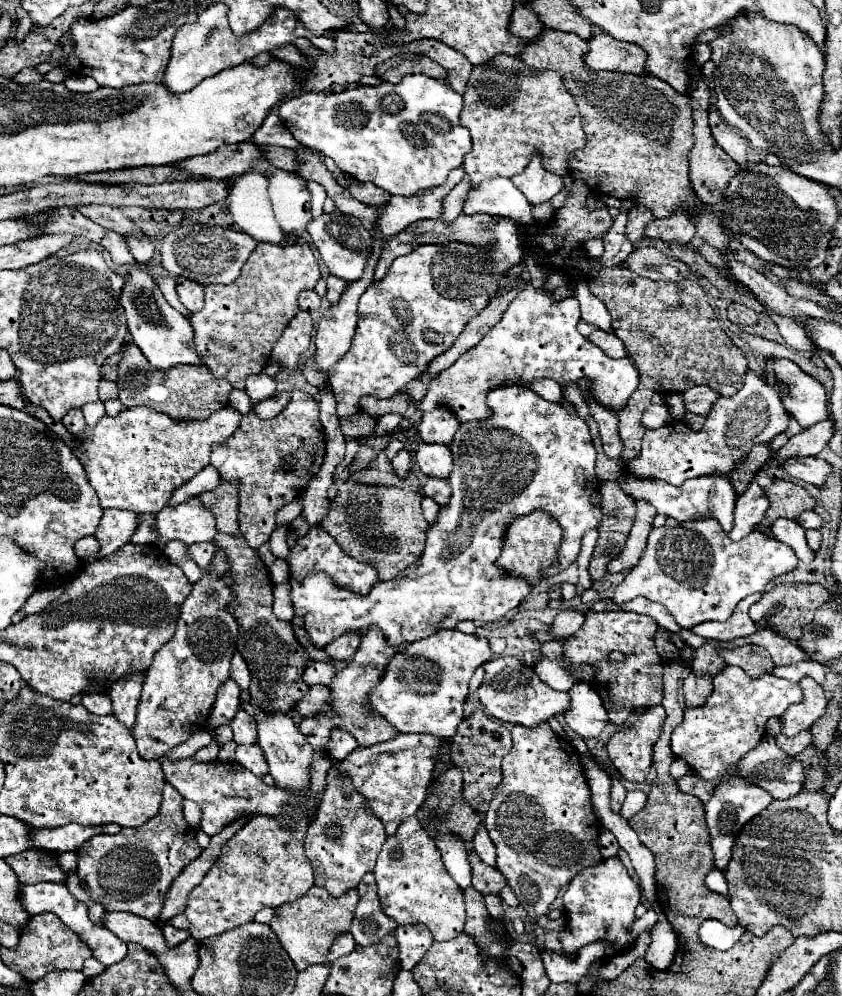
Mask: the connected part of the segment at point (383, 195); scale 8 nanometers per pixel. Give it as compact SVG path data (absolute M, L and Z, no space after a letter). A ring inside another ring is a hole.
M352 181L352 185L348 187L348 191L362 203L368 203L368 205L386 205L386 201L390 201L392 195L388 195L388 191L372 185L372 183L360 183L360 181Z

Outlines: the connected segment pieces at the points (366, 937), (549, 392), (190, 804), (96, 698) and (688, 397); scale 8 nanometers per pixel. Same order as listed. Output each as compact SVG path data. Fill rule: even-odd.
M372 873L364 875L364 879L358 885L358 893L360 893L360 901L354 911L350 933L356 945L360 947L376 945L382 937L394 933L398 923L384 915Z
M540 379L540 381L534 381L532 385L526 385L526 387L540 391L544 397L548 397L548 401L558 401L562 397L562 387L556 381L550 381L550 379Z
M184 799L182 801L182 811L184 811L184 819L188 821L188 825L194 827L194 829L200 829L200 817L202 817L200 807L194 801Z
M84 695L82 705L94 713L94 715L110 715L112 713L112 701L108 695Z
M694 385L688 391L684 391L682 397L684 397L684 403L688 405L690 413L708 415L720 395L716 391L712 391L712 389L708 389L706 385Z

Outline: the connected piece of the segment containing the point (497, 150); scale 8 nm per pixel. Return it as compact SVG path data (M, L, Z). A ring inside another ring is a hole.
M502 55L474 67L462 97L464 109L460 113L460 123L472 133L472 151L464 157L464 173L470 177L472 187L494 177L514 177L516 173L522 173L536 149L542 151L544 167L548 171L568 175L568 155L572 155L576 149L584 149L586 145L586 133L580 123L578 105L572 93L568 93L564 87L560 75L552 71L528 69L528 65L524 65L524 61L518 57Z

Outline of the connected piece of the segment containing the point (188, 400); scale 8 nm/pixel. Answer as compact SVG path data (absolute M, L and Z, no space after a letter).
M134 343L128 345L128 351L118 363L118 387L118 397L124 407L148 405L160 413L168 413L172 419L206 419L214 411L220 411L228 405L228 393L232 389L228 381L212 377L212 373L208 373L204 365L182 365L168 371L152 369L152 365L148 365L148 361L142 357L140 349Z

